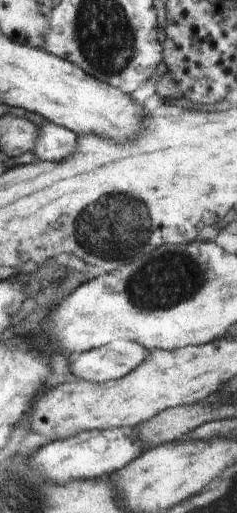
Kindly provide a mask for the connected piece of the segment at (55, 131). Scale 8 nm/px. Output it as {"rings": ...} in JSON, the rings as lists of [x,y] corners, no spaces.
{"rings":[[[52,122],[39,127],[33,153],[37,158],[49,162],[59,162],[77,152],[79,137],[72,130],[57,126]]]}

